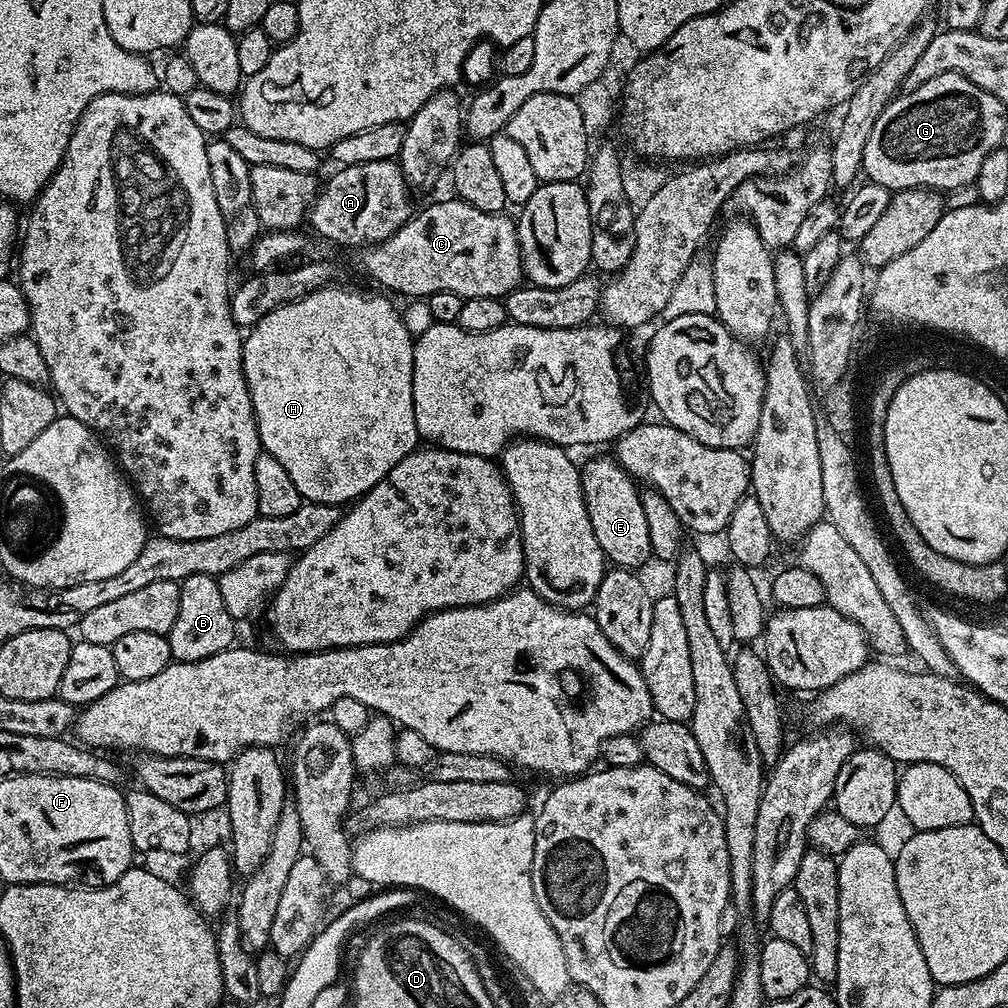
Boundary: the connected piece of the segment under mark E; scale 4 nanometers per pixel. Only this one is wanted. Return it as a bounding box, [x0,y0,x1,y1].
[580,455,653,570]

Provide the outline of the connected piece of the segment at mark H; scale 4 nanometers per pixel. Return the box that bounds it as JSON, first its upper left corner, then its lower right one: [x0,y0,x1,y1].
[243,287,421,506]

